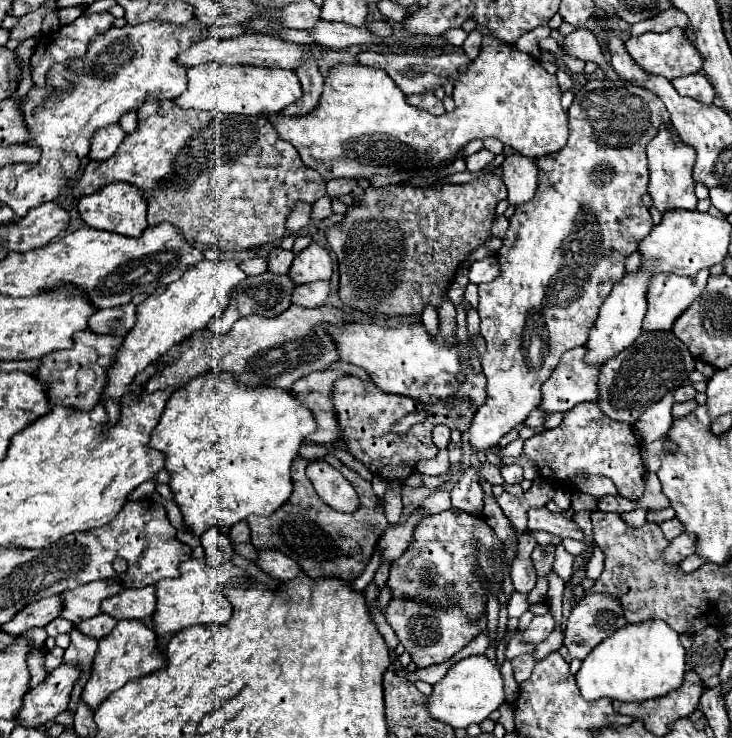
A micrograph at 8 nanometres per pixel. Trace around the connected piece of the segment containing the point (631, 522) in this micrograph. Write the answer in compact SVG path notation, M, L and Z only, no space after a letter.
M636 508L632 512L624 512L620 514L620 518L630 526L630 528L640 528L646 522L646 510L644 508Z

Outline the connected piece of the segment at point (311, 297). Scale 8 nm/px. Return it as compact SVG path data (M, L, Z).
M314 282L314 284L296 286L292 290L292 304L302 308L318 308L324 304L328 294L330 294L330 282Z

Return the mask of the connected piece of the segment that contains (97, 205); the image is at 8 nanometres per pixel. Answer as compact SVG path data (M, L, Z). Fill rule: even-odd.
M122 182L108 184L108 188L102 188L100 192L82 198L78 202L78 212L86 226L116 232L116 234L130 236L130 238L138 238L148 226L146 224L146 202L142 200L142 192L138 192L138 188L134 188L132 184L122 184Z

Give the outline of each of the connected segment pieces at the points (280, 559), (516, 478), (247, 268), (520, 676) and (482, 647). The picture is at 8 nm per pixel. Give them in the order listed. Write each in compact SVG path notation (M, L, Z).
M258 550L256 566L262 572L266 572L270 578L280 580L280 582L294 580L300 572L300 568L298 568L298 564L294 564L294 560L290 560L282 552L274 552L274 550Z
M504 466L502 468L502 478L504 482L510 482L510 484L520 484L524 478L522 478L522 468L520 466Z
M252 258L252 260L246 260L240 264L240 268L248 274L248 276L256 276L256 274L262 274L266 270L266 258Z
M532 654L516 656L516 658L512 660L512 666L514 666L514 678L516 678L516 682L520 684L520 682L524 682L524 680L530 678L530 674L532 674L532 670L534 670L534 658L532 658Z
M487 631L472 640L472 642L470 642L466 647L464 647L460 652L456 653L451 658L451 660L455 664L464 658L473 655L483 655L489 645L490 637L489 632Z

